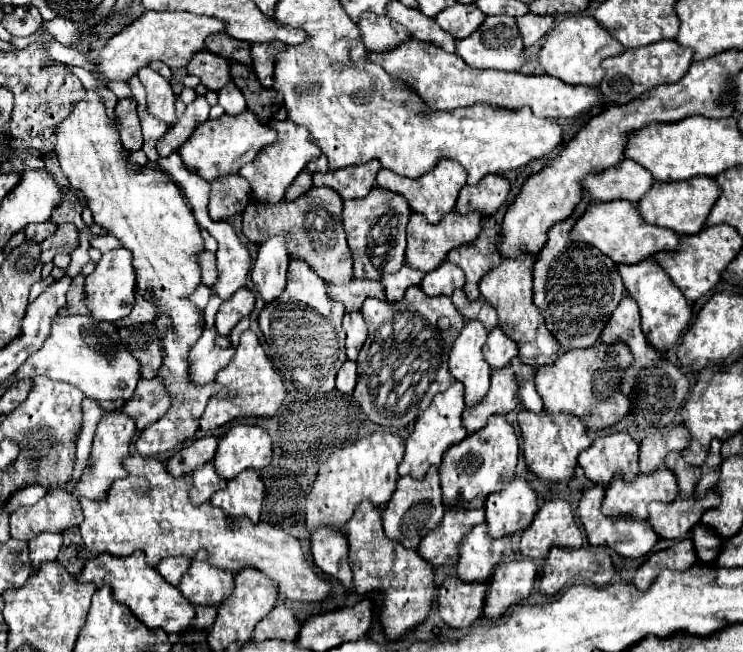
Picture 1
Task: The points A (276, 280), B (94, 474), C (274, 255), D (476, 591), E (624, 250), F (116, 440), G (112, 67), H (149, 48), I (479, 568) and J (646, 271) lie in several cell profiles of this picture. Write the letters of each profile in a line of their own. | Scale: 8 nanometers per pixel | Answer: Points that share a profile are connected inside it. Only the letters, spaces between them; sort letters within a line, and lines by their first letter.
A C
B F
D
E
G H
I
J

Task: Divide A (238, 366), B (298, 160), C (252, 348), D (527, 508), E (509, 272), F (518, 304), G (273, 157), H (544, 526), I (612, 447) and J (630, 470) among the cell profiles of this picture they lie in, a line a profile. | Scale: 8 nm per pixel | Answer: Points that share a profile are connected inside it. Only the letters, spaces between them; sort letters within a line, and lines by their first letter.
A C
B G
D
E F
H
I J

